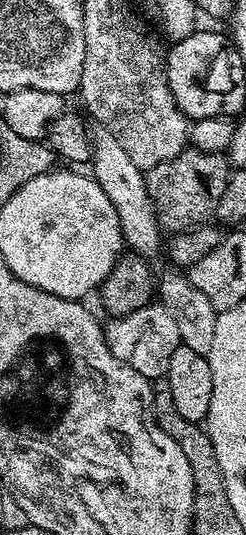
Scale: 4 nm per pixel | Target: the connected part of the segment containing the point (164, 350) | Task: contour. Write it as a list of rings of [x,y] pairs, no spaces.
[[[160,301],[146,303],[140,309],[126,315],[113,316],[105,324],[106,344],[115,357],[124,365],[136,369],[145,379],[151,381],[165,380],[168,364],[172,362],[172,353],[182,346],[180,328],[177,327],[172,313]]]

